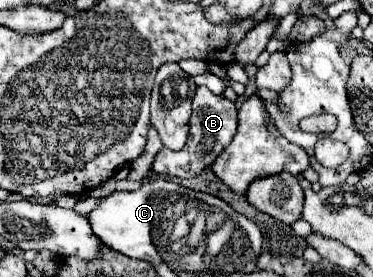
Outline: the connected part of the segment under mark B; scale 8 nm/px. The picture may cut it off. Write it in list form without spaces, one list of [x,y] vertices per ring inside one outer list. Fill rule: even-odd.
[[[198,87],[192,99],[192,119],[190,119],[190,137],[182,151],[160,149],[154,159],[152,171],[156,175],[170,175],[180,179],[190,179],[200,175],[206,167],[214,163],[214,159],[222,153],[222,149],[232,141],[236,133],[236,105],[228,101],[224,95],[214,95],[208,87]]]

